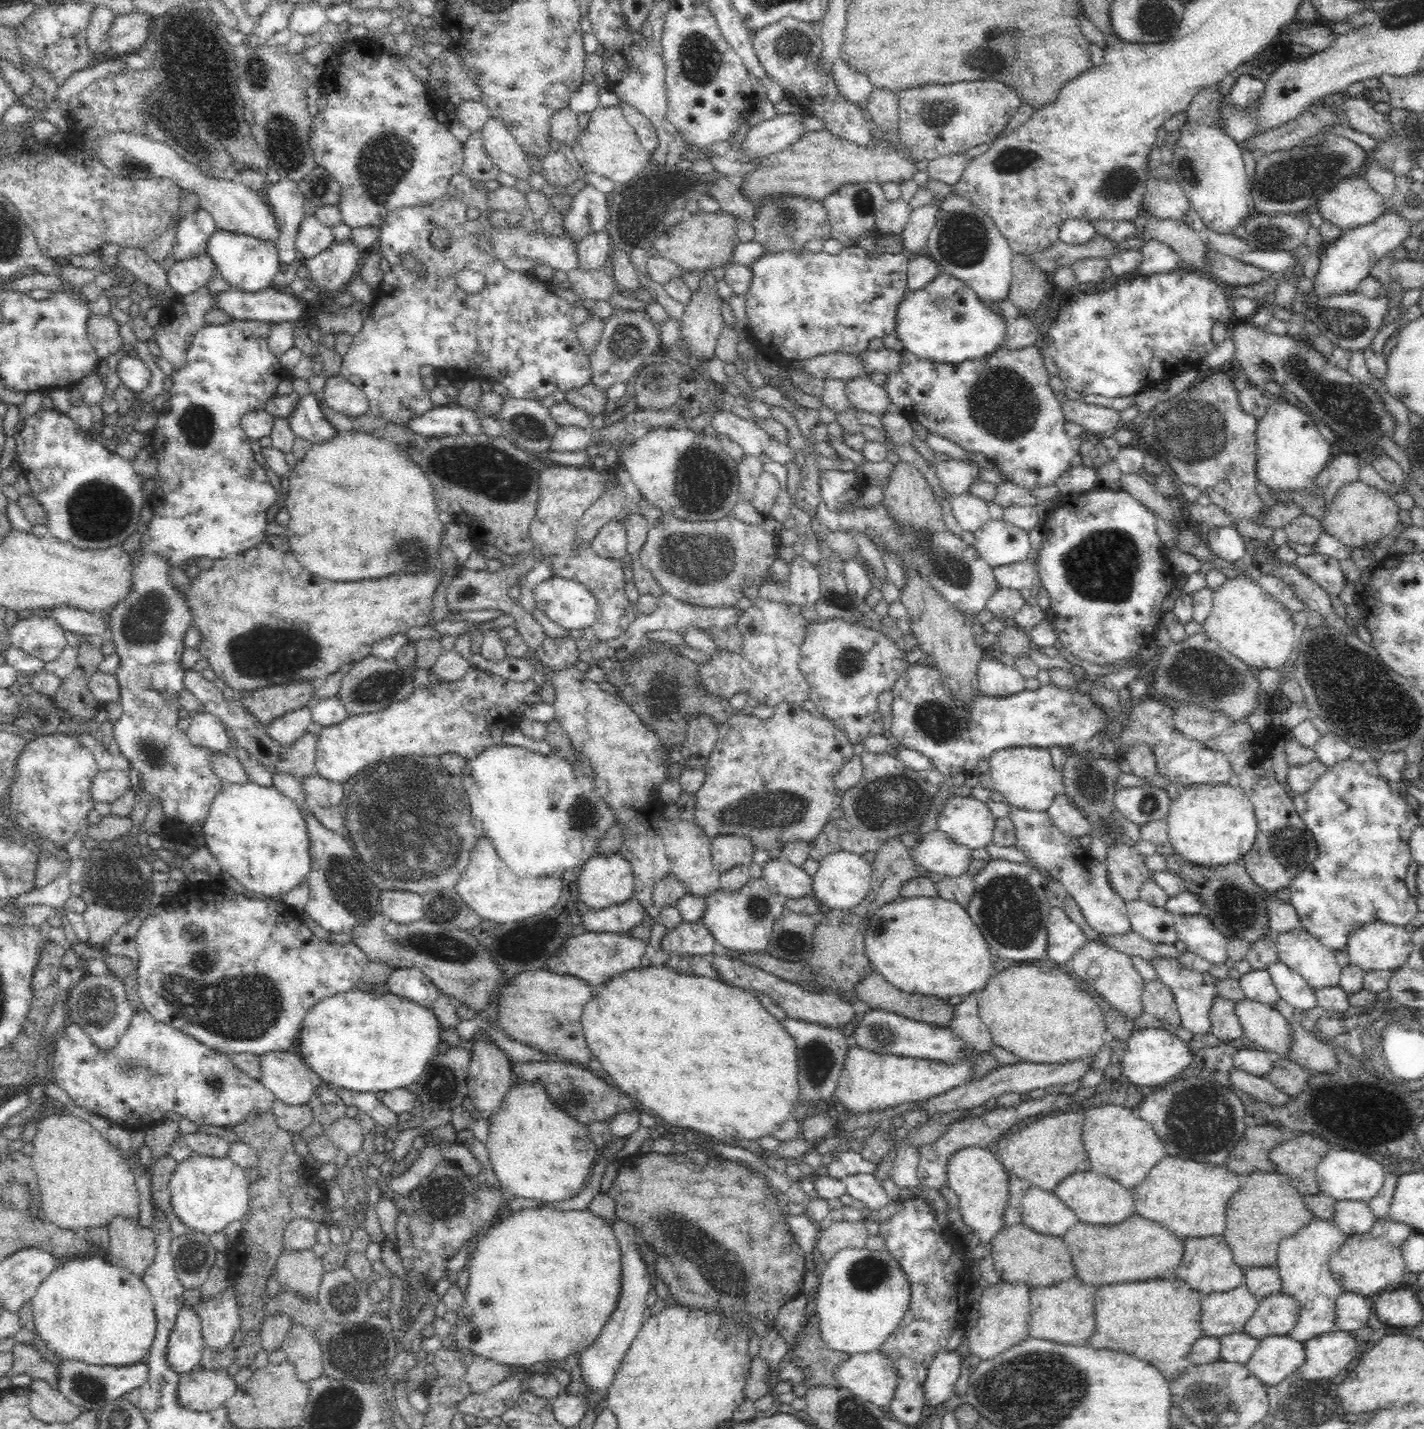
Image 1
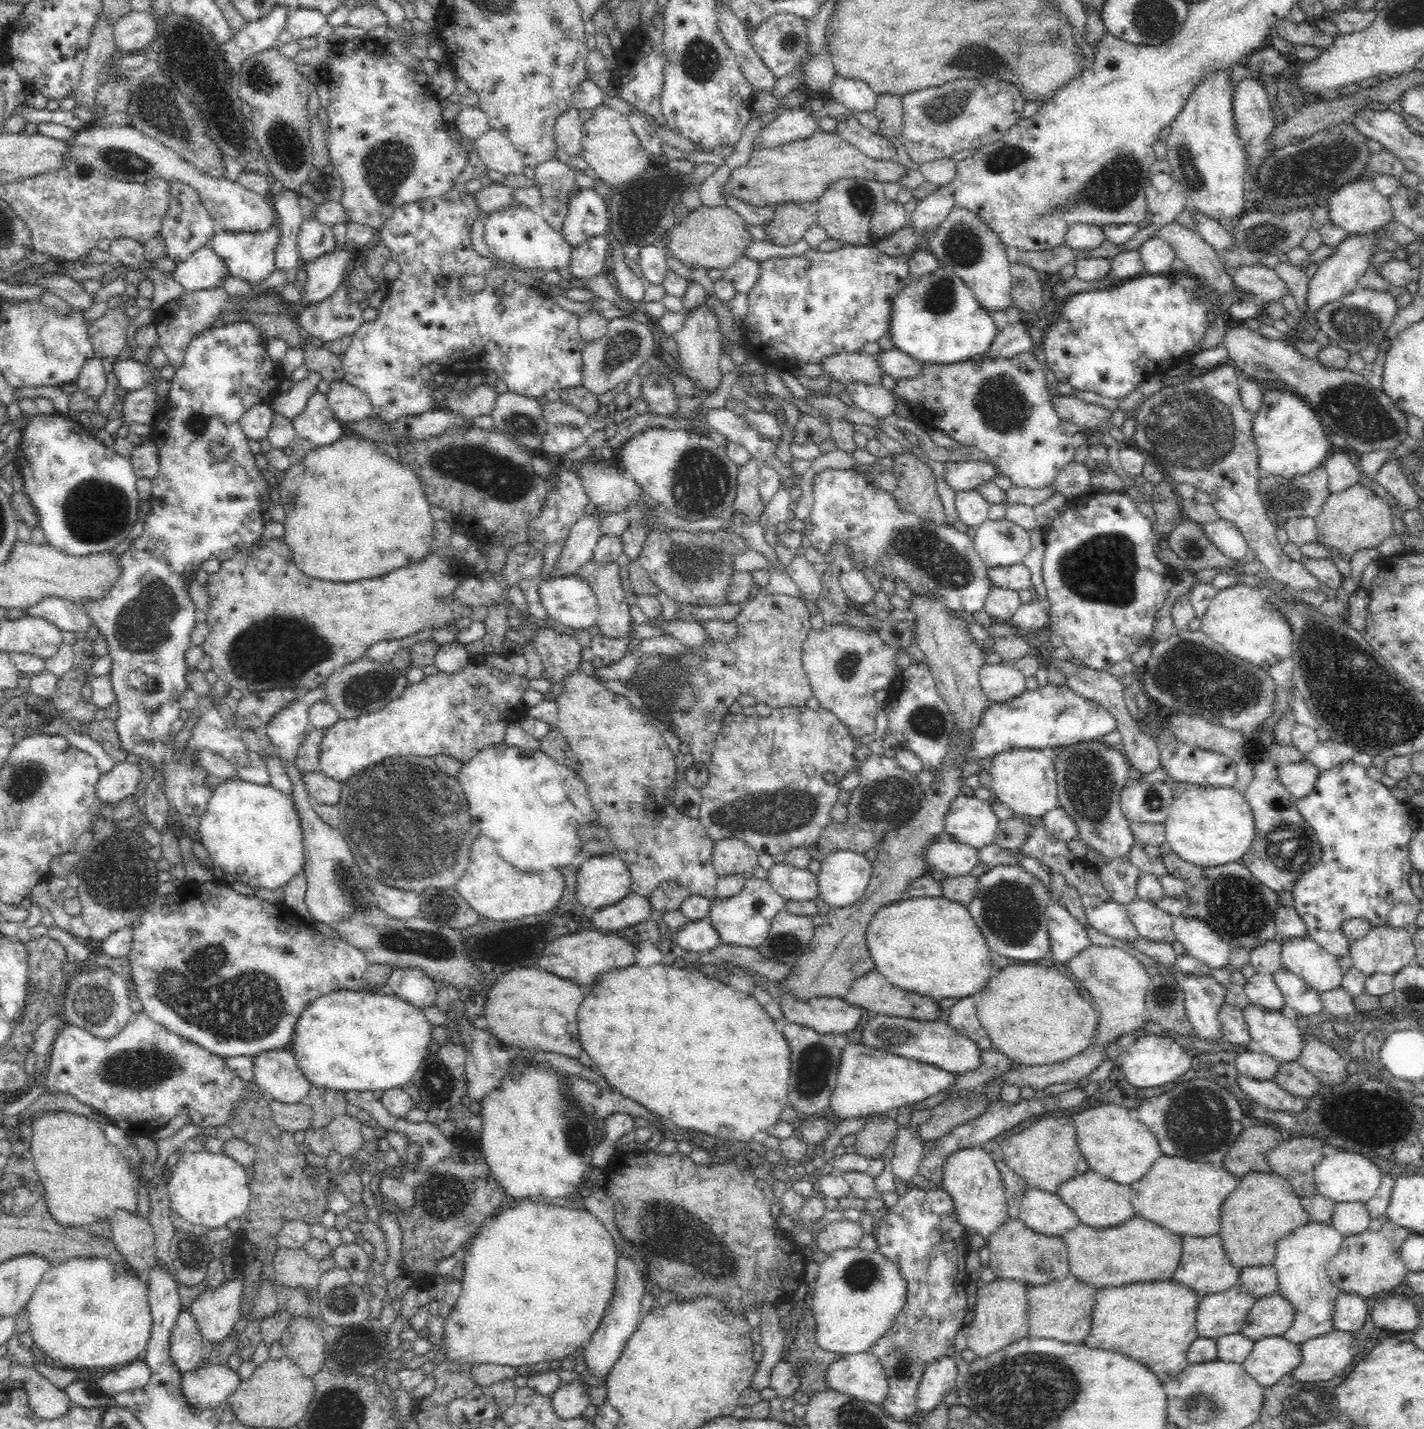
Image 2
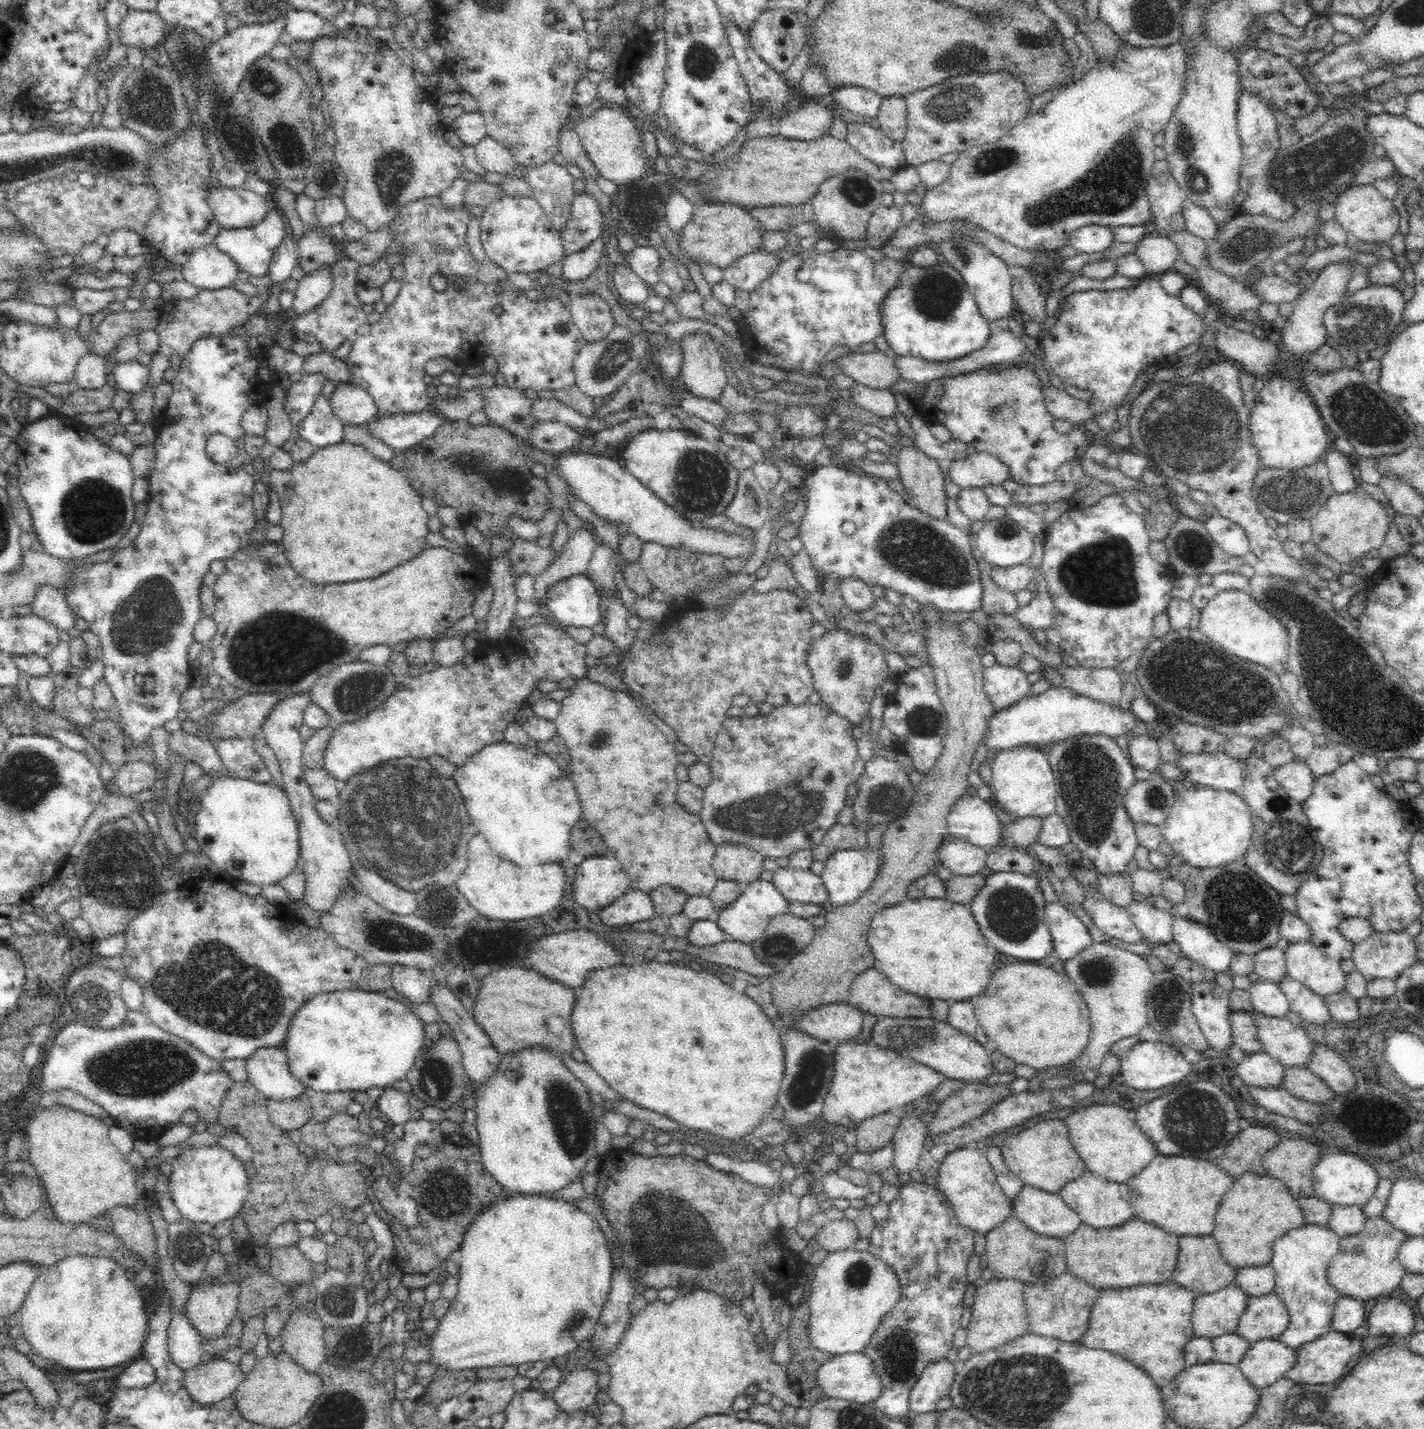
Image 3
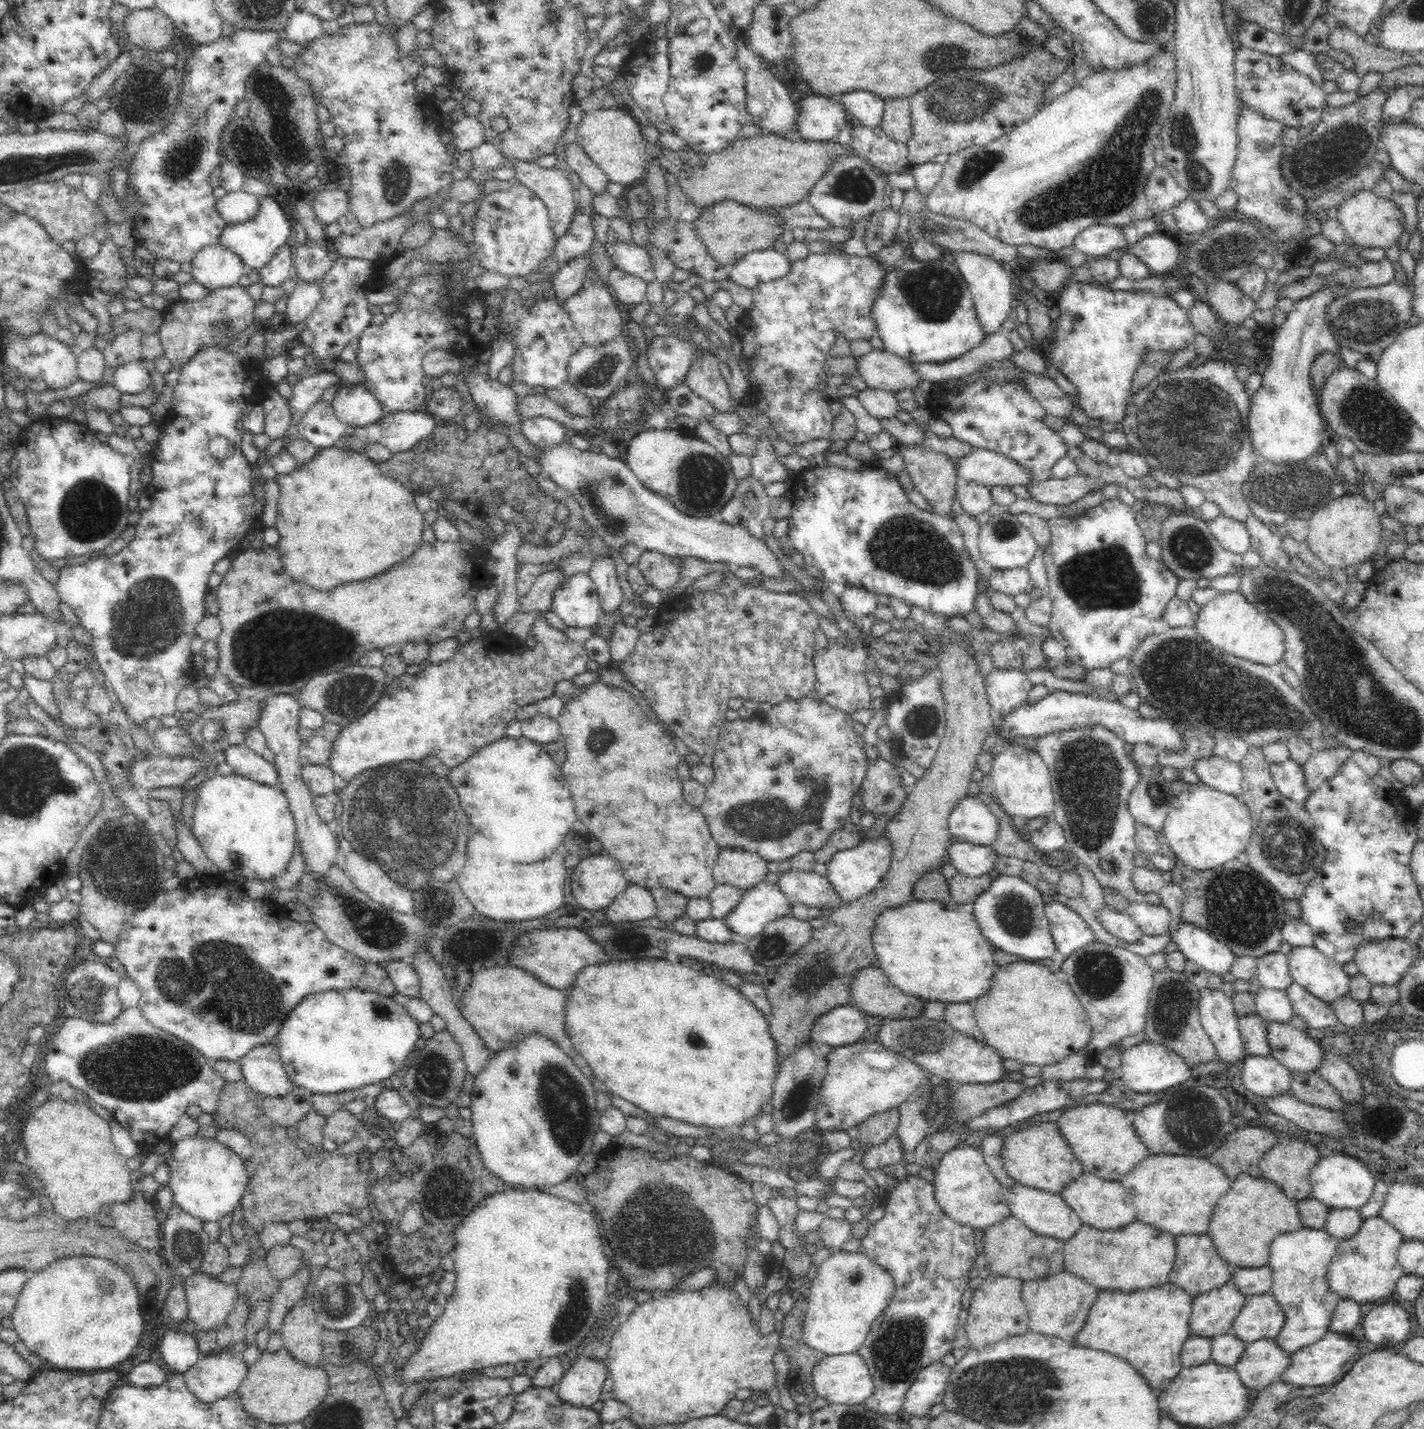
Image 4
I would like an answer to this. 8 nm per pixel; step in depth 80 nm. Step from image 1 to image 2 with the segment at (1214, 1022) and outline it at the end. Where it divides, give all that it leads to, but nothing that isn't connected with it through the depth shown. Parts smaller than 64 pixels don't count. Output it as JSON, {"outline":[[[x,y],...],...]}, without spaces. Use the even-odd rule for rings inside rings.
{"outline":[[[1224,1002],[1220,1005],[1218,1020],[1223,1030],[1223,1041],[1231,1042],[1242,1050],[1252,1042],[1240,1007]]]}

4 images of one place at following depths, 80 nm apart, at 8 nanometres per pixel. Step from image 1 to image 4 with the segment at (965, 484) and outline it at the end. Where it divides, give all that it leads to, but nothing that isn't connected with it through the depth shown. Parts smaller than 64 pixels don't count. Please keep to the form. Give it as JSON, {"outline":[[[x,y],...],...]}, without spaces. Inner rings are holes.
{"outline":[[[973,449],[969,454],[960,457],[956,462],[957,480],[967,483],[980,483],[984,486],[1026,486],[1035,481],[1035,475],[1022,464],[1012,461],[993,450]]]}

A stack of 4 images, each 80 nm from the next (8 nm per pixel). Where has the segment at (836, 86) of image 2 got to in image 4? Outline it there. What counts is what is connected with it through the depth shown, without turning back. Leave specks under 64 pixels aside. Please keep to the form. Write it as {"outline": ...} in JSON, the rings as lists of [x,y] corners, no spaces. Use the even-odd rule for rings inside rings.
{"outline":[[[854,90],[838,96],[847,109],[852,122],[863,126],[876,127],[880,125],[884,113],[885,100],[869,91]]]}

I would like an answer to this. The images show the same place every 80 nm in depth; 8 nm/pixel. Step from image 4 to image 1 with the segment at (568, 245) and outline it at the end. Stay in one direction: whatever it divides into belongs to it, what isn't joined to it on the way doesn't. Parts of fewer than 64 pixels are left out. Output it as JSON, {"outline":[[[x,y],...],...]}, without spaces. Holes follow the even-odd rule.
{"outline":[[[587,185],[578,189],[576,196],[567,202],[570,210],[563,217],[563,227],[573,240],[577,242],[605,228],[609,219],[607,194]]]}

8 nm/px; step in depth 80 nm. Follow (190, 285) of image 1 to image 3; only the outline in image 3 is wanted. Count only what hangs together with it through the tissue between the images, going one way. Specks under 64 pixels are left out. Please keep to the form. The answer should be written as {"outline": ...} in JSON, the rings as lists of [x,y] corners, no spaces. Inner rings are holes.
{"outline":[[[214,242],[194,250],[180,271],[184,281],[206,290],[231,287],[236,277],[242,277],[232,257],[216,249]]]}

